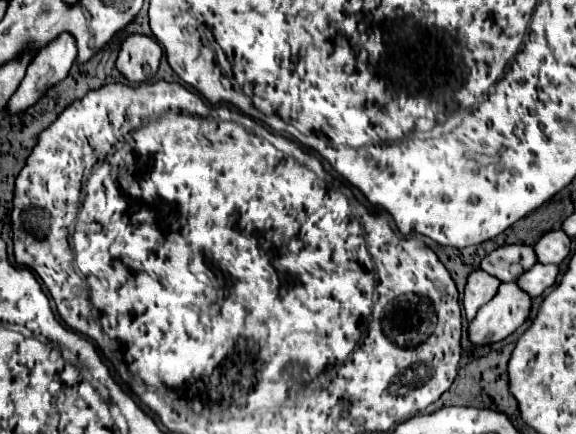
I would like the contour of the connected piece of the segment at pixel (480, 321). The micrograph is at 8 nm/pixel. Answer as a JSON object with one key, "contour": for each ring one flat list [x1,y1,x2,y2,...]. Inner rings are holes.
{"contour":[[516,282,500,284,498,294,484,304,470,322,470,340,474,344,492,344,520,328,532,310,530,294,524,294]]}

